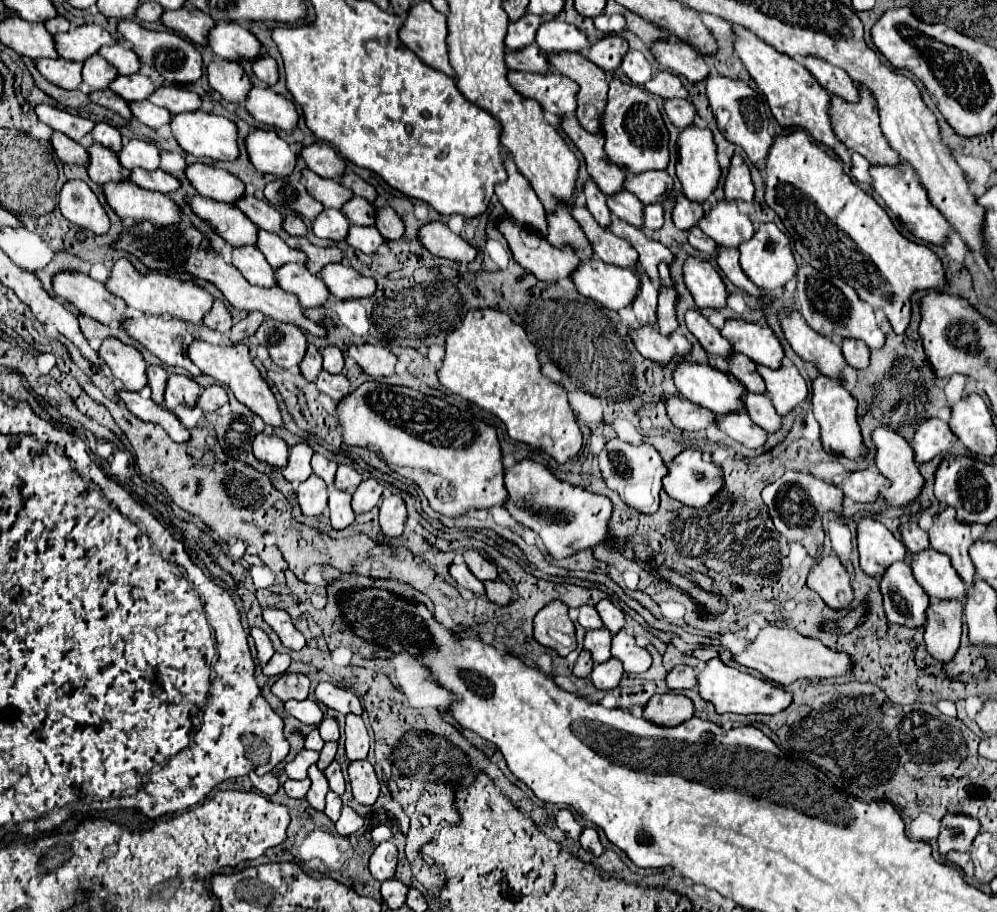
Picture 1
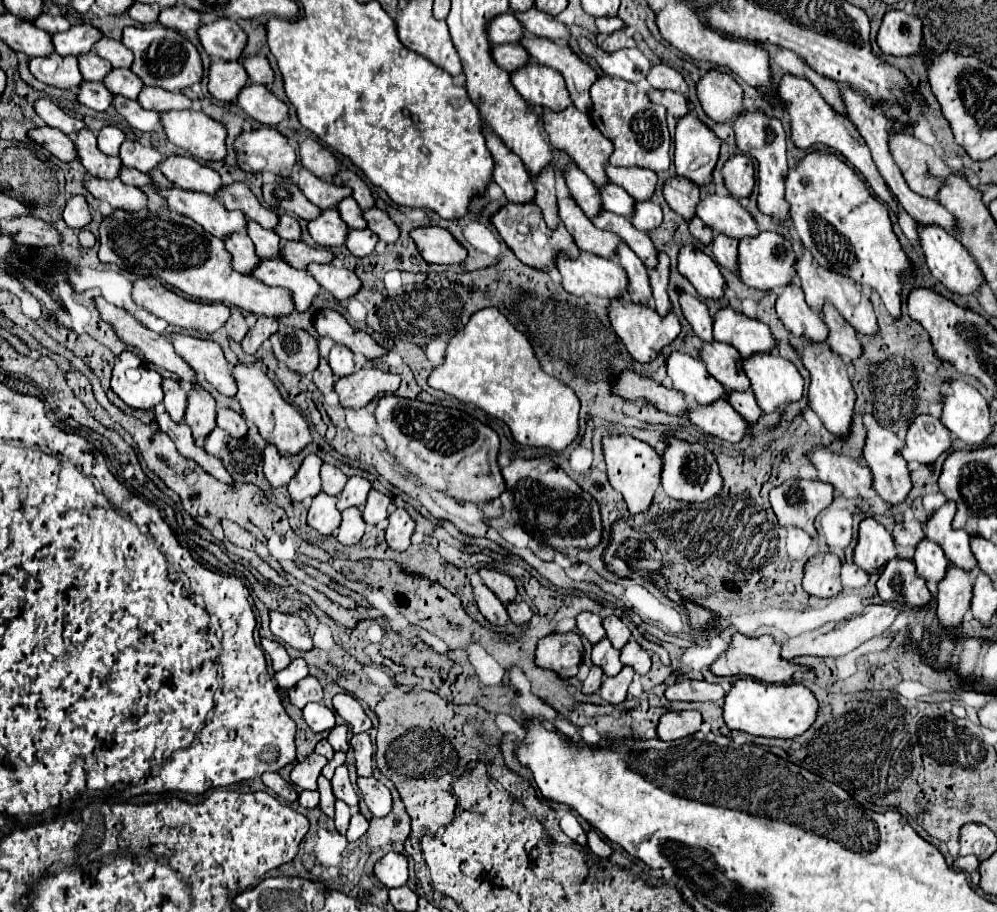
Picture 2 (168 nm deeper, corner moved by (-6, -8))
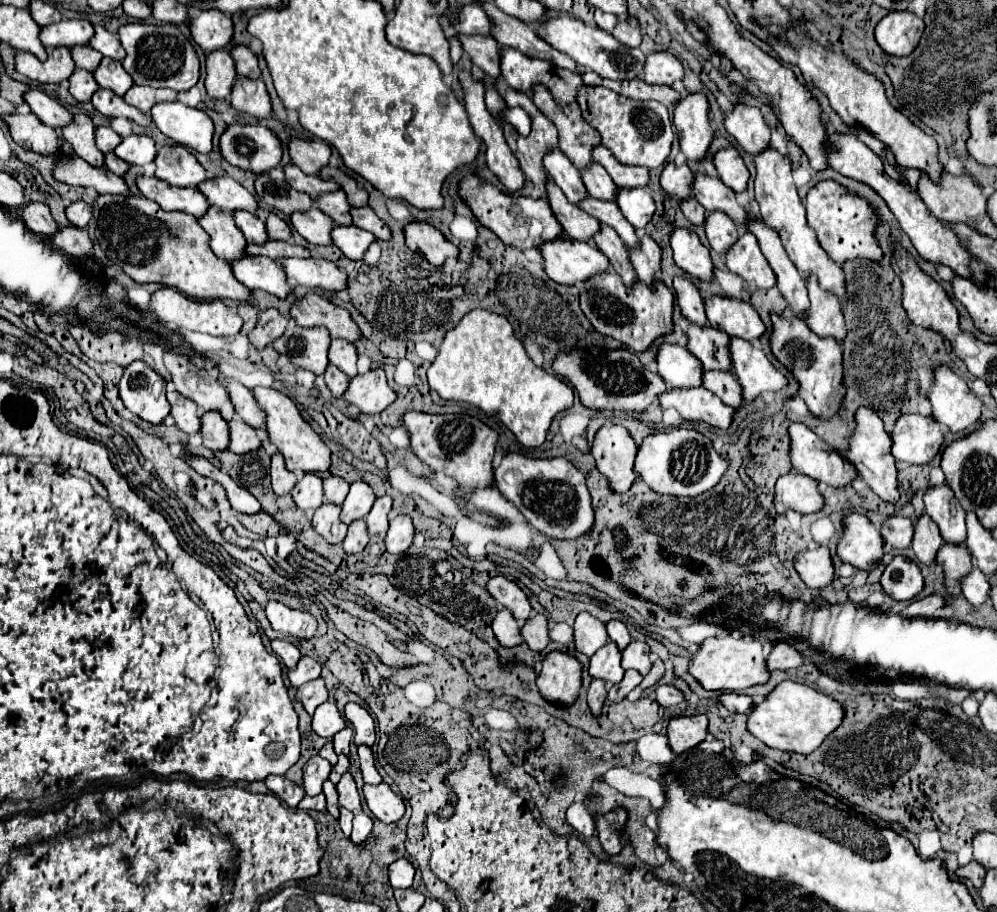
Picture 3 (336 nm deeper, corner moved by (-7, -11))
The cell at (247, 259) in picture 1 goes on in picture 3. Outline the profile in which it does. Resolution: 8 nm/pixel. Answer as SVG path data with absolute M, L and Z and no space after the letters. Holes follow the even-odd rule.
M216 207L208 209L208 215L198 219L202 229L210 235L212 251L224 259L226 263L232 263L236 259L244 259L248 255L244 247L248 245L242 231L236 227L232 213L228 211L218 211Z

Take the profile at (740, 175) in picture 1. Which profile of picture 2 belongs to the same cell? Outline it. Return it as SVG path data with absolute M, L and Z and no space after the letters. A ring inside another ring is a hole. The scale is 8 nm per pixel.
M735 154L731 156L723 170L723 180L727 190L735 198L747 198L755 186L755 170L753 170L753 160L745 154Z

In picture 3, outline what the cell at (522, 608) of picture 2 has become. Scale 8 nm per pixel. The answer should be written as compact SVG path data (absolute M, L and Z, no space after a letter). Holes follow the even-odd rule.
M542 613L526 619L526 623L520 629L522 639L528 643L532 651L542 651L548 645L548 629L546 629L546 617Z

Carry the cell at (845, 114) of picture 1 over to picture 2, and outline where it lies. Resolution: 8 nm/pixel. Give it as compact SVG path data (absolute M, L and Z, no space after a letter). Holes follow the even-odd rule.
M889 130L889 136L891 136L891 154L895 158L895 162L899 164L909 188L925 198L931 198L931 200L937 200L937 194L939 194L939 188L943 184L943 180L953 172L939 156L937 152L923 144L921 140L917 140L915 136L895 136L895 132Z

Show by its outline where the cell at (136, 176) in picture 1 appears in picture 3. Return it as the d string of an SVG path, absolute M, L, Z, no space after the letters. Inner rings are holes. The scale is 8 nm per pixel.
M108 153L106 159L104 159L104 163L106 163L106 167L108 167L112 173L116 173L116 175L120 175L120 177L130 169L130 165L124 163L122 159L118 159L114 153Z

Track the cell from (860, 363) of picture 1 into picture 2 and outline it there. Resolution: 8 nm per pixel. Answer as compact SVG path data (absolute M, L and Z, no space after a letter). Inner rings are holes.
M829 302L823 306L823 320L829 326L829 336L825 342L831 346L831 350L837 352L845 362L859 358L861 344L857 340L857 332Z

